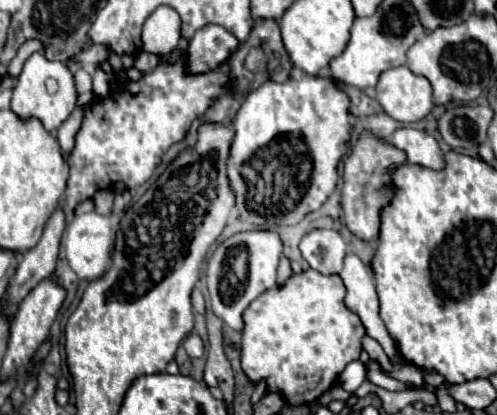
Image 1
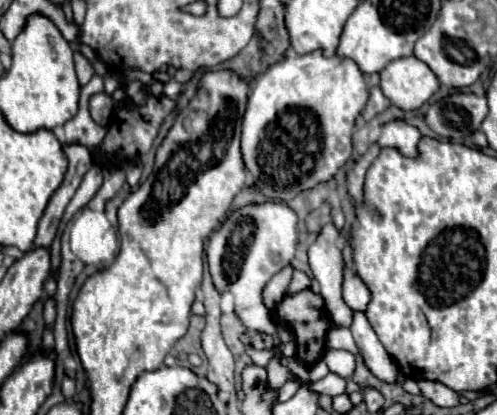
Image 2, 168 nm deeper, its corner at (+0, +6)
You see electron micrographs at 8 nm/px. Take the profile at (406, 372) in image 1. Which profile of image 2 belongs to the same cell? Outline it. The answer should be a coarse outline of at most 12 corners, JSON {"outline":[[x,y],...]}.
{"outline":[[330,325],[326,347],[358,353],[346,327]]}

